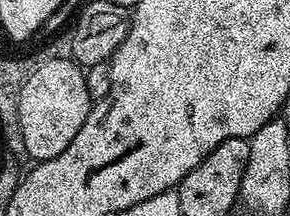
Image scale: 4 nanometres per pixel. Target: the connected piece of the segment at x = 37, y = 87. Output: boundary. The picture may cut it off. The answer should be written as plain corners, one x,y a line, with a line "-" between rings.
69,55
61,58
46,56
44,60
41,62
38,60
34,64
33,70
23,83
22,90
18,93
19,129
22,131
24,146
27,147
33,163
55,159
55,155
59,155
59,151
67,151
67,143
71,143
71,139
75,139
75,135
79,135
79,127
83,127
91,108
85,69
74,62

